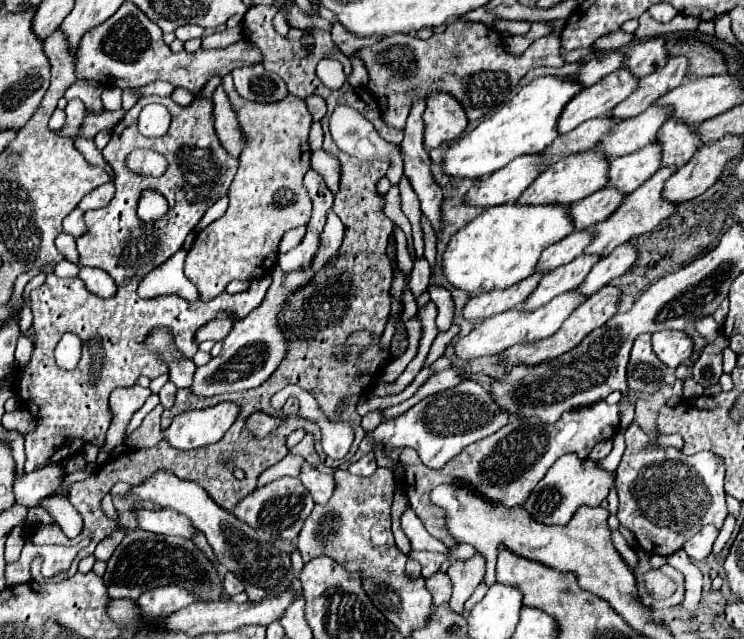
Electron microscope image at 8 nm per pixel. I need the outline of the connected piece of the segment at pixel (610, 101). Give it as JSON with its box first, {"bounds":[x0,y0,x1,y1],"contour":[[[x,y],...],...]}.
{"bounds":[556,68,638,134],"contour":[[[620,68],[620,70],[616,70],[616,74],[608,74],[608,78],[602,78],[600,82],[596,82],[596,86],[580,90],[564,106],[564,110],[560,114],[560,120],[556,126],[558,134],[570,132],[578,124],[582,124],[590,118],[608,114],[608,110],[612,110],[612,106],[620,104],[624,98],[628,98],[628,94],[632,94],[632,90],[636,90],[636,80],[638,78],[632,78],[632,74],[628,74],[628,70]]]}

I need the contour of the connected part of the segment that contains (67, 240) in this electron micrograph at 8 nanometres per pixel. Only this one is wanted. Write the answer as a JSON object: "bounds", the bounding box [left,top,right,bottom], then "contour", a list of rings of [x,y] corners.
{"bounds":[56,232,78,264],"contour":[[[62,232],[62,234],[56,238],[56,248],[66,256],[66,260],[78,264],[78,262],[76,262],[76,258],[78,258],[78,250],[76,250],[76,240],[74,240],[74,236]]]}

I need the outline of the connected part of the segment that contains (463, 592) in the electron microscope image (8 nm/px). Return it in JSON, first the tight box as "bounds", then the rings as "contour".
{"bounds":[448,554,484,614],"contour":[[[476,554],[466,562],[452,564],[448,576],[452,580],[452,596],[448,606],[452,612],[464,614],[464,602],[472,596],[472,592],[484,578],[484,556]]]}

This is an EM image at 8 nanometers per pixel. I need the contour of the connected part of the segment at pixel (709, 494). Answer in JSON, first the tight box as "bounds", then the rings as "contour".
{"bounds":[616,422,728,556],"contour":[[[632,422],[624,432],[626,452],[616,470],[616,490],[620,496],[618,520],[628,528],[640,548],[648,554],[670,556],[680,550],[702,526],[714,524],[722,528],[728,510],[724,500],[724,462],[710,452],[686,456],[676,448],[652,450],[644,448],[650,436]]]}

